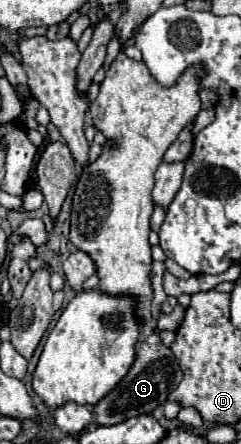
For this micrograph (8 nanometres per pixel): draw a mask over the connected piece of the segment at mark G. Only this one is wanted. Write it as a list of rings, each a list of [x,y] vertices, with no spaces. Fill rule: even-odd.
[[[152,332],[138,344],[136,360],[134,360],[130,372],[120,380],[120,384],[108,396],[104,396],[96,406],[92,406],[92,414],[100,426],[114,426],[132,416],[152,414],[158,406],[162,406],[166,402],[168,384],[178,382],[178,380],[182,380],[182,370],[174,358],[174,354],[170,352],[170,348],[166,348],[160,342],[158,334]]]

